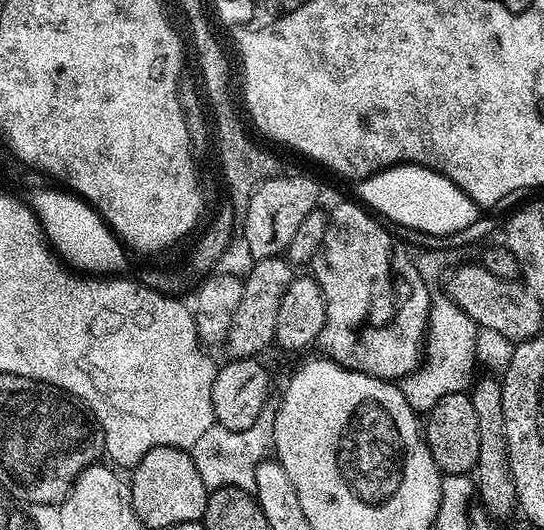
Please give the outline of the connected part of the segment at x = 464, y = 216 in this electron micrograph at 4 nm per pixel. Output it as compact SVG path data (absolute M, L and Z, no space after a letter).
M417 164L393 165L391 168L381 169L380 172L358 181L356 188L359 196L357 198L363 201L368 209L378 210L403 226L411 226L431 234L451 235L467 228L481 216L480 207L467 193L459 190L447 177Z

